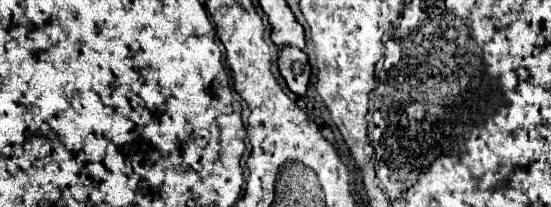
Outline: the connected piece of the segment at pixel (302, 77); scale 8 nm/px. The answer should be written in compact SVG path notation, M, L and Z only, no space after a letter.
M280 48L278 68L288 88L298 96L306 96L310 72L312 72L308 64L308 56L298 48Z

